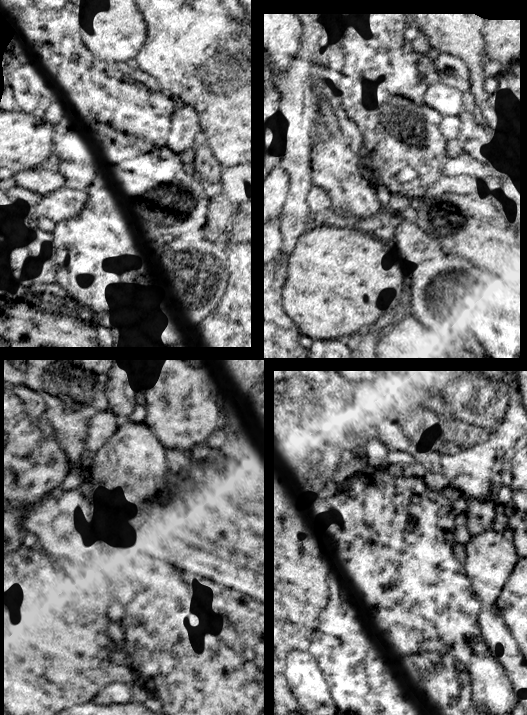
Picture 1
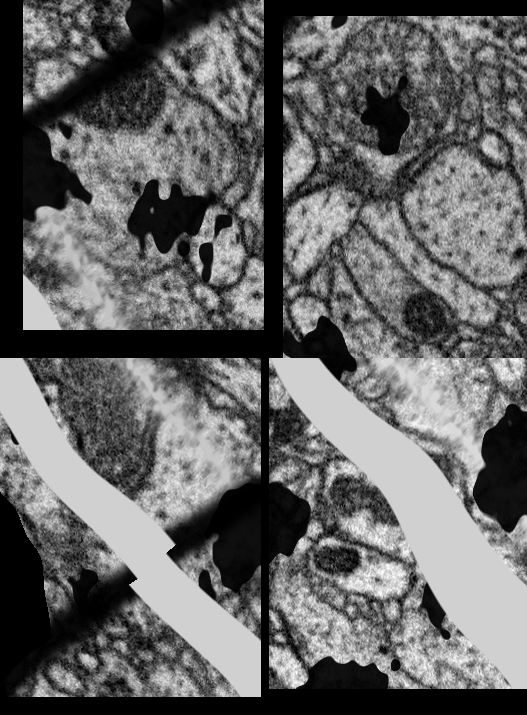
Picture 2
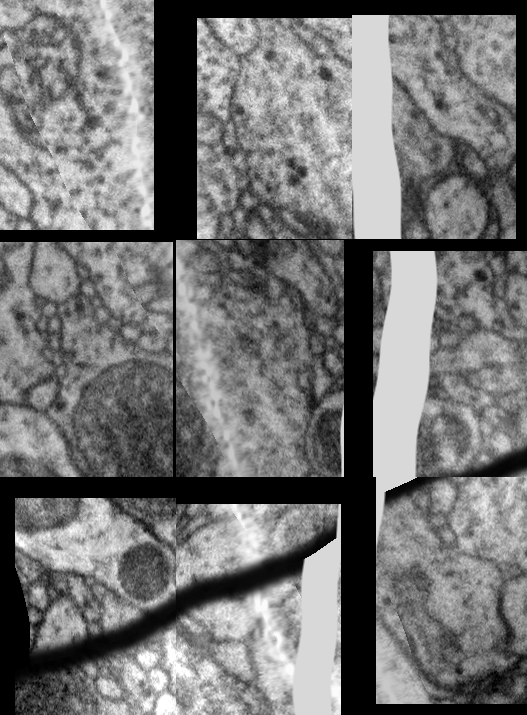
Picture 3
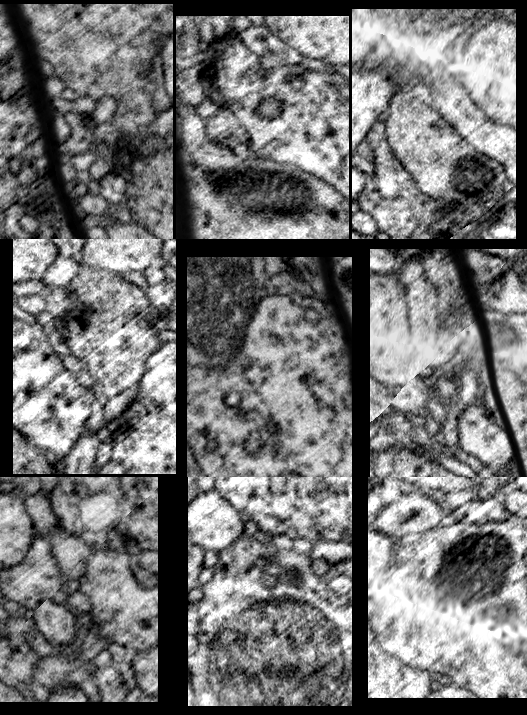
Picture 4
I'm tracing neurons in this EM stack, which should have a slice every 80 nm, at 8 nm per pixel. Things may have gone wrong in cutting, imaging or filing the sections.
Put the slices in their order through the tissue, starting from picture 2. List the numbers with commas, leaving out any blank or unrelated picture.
2, 4, 3, 1

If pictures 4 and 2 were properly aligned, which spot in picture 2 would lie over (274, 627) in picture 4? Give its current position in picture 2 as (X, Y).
(386, 45)

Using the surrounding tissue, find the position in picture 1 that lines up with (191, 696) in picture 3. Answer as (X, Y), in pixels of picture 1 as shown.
(387, 104)

